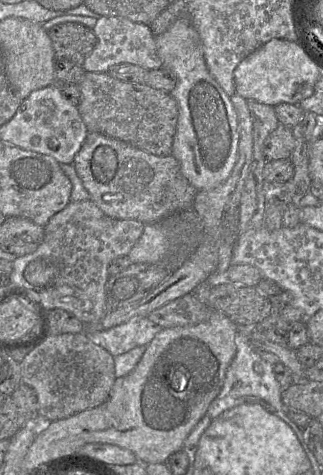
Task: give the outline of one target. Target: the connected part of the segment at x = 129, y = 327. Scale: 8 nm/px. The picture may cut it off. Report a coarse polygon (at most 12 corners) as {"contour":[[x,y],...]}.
{"contour":[[134,317],[107,330],[84,333],[115,357],[147,346],[161,326]]}

